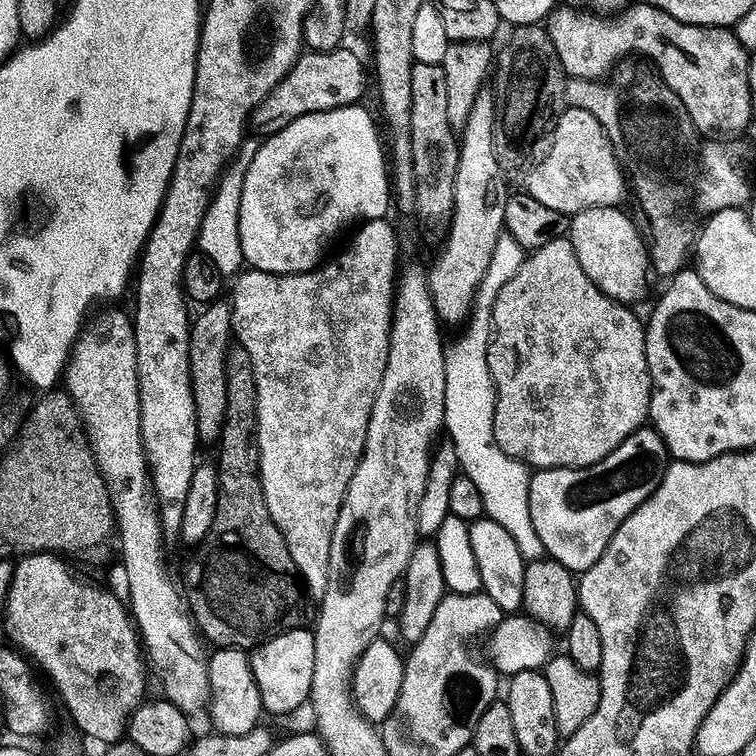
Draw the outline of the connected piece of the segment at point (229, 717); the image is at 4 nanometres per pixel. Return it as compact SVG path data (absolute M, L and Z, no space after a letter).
M216 648L208 661L208 706L206 716L212 719L217 733L222 736L245 736L257 731L256 724L264 707L258 694L258 682L254 682L250 656L243 648Z

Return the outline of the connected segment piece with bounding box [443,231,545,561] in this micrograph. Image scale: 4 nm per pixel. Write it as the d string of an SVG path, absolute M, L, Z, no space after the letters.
M509 232L500 233L498 242L494 242L494 258L490 258L490 266L482 278L482 282L476 291L476 297L472 299L472 311L466 317L463 325L464 333L456 341L447 345L444 353L444 365L446 366L446 398L444 399L444 427L443 431L448 432L447 439L454 446L460 463L459 471L478 486L482 494L485 513L498 526L506 526L506 531L514 542L518 542L518 550L524 556L525 561L538 560L545 555L542 546L542 538L534 530L534 522L530 522L530 502L528 501L528 478L530 469L527 464L515 460L510 454L506 454L498 446L494 438L494 410L496 409L496 387L492 381L492 375L488 369L488 342L492 339L492 307L496 301L498 290L523 266L526 259L526 250L514 242Z

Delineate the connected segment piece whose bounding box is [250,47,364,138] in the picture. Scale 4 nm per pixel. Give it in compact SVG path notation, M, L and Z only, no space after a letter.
M342 47L332 52L305 51L296 60L296 65L282 78L282 82L256 107L250 121L253 129L261 132L261 137L273 136L290 122L303 118L306 114L322 113L335 108L348 108L364 92L364 63L361 57Z

